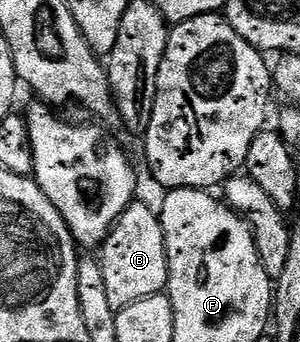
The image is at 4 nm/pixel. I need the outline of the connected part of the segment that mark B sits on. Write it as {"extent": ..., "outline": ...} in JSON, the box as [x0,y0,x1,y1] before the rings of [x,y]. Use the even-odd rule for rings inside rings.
{"extent":[98,200,168,312],"outline":[[[140,200],[133,201],[104,239],[103,250],[104,255],[99,255],[98,261],[104,273],[107,299],[114,311],[119,312],[138,300],[165,293],[168,285],[168,253],[160,216],[153,207],[151,210],[143,206]]]}

